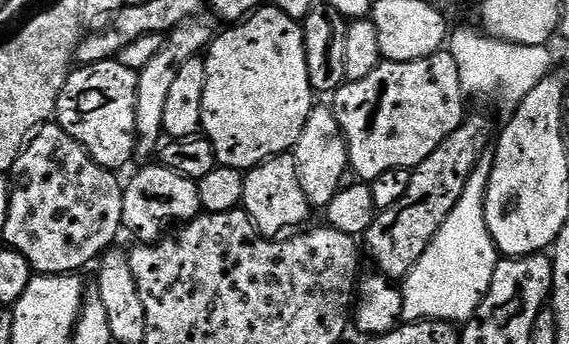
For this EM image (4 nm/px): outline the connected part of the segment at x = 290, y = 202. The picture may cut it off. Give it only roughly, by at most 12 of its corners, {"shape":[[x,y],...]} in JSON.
{"shape":[[293,154],[244,175],[244,208],[278,237],[312,214]]}

